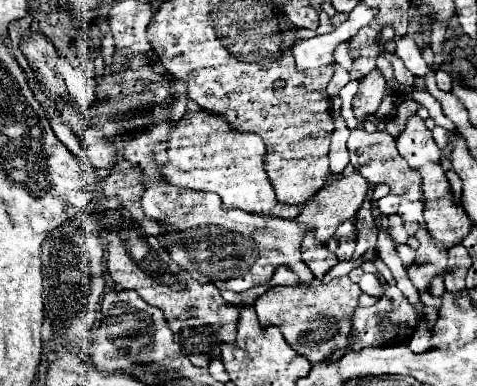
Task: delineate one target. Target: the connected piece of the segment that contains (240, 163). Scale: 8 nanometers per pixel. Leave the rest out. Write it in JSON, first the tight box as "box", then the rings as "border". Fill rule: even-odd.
{"box":[157,110,301,218],"border":[[[189,110],[181,120],[171,122],[167,152],[167,164],[157,170],[163,180],[169,180],[169,184],[217,192],[223,198],[225,208],[241,208],[253,214],[295,218],[301,212],[301,206],[285,206],[275,198],[273,186],[265,172],[267,150],[261,136],[235,130],[221,114],[209,110]]]}

